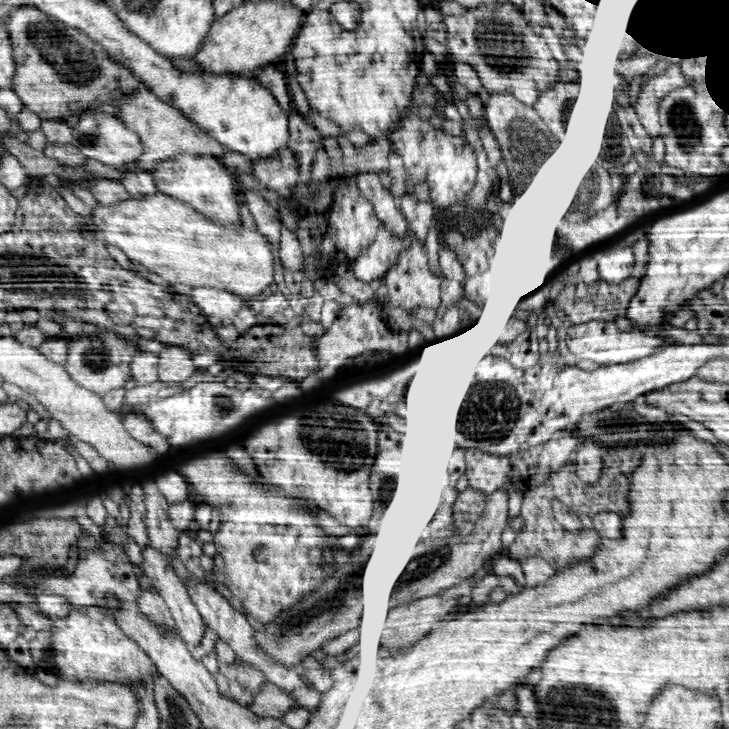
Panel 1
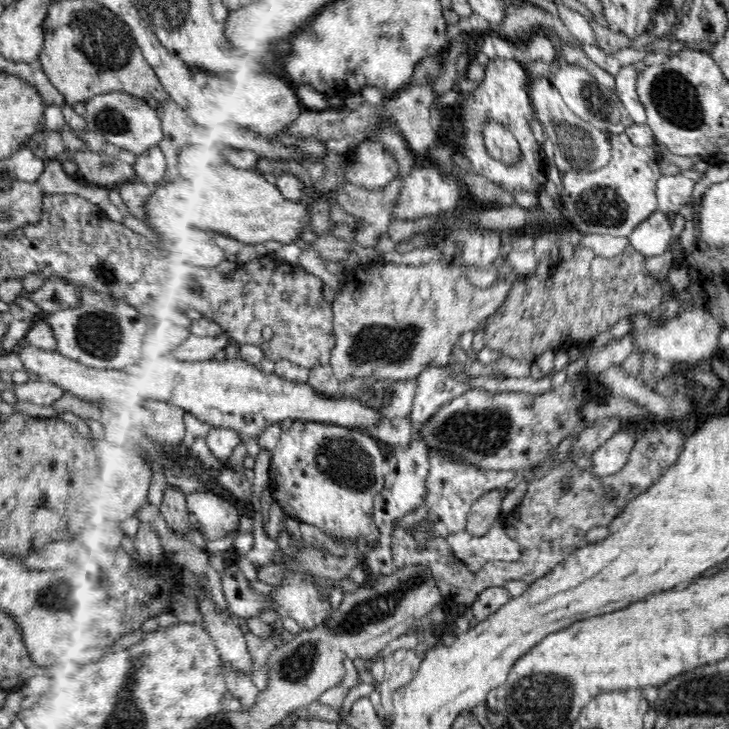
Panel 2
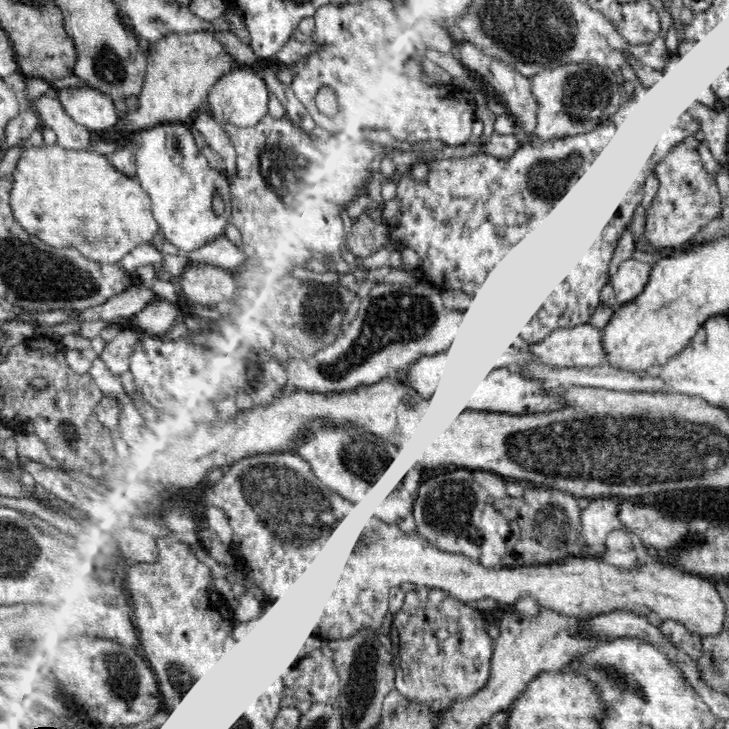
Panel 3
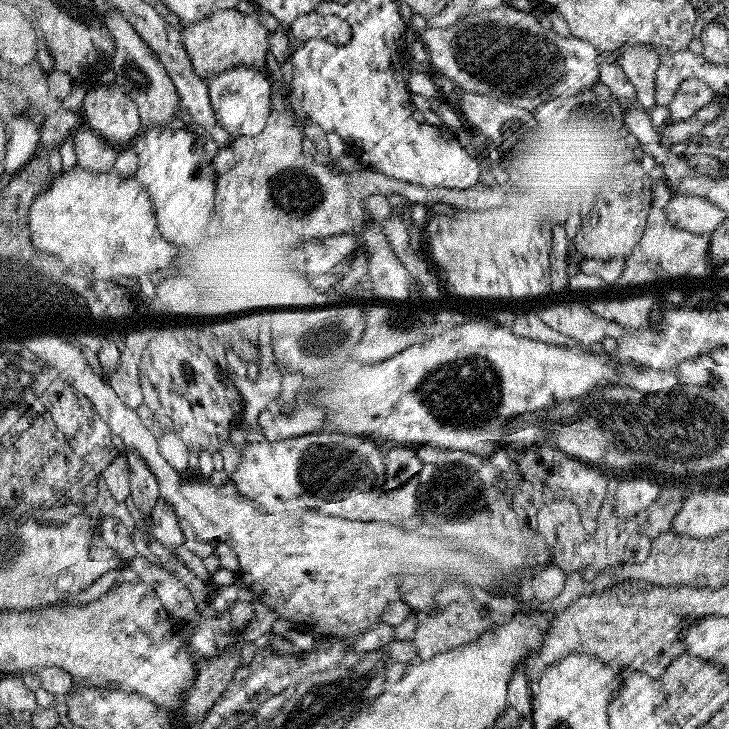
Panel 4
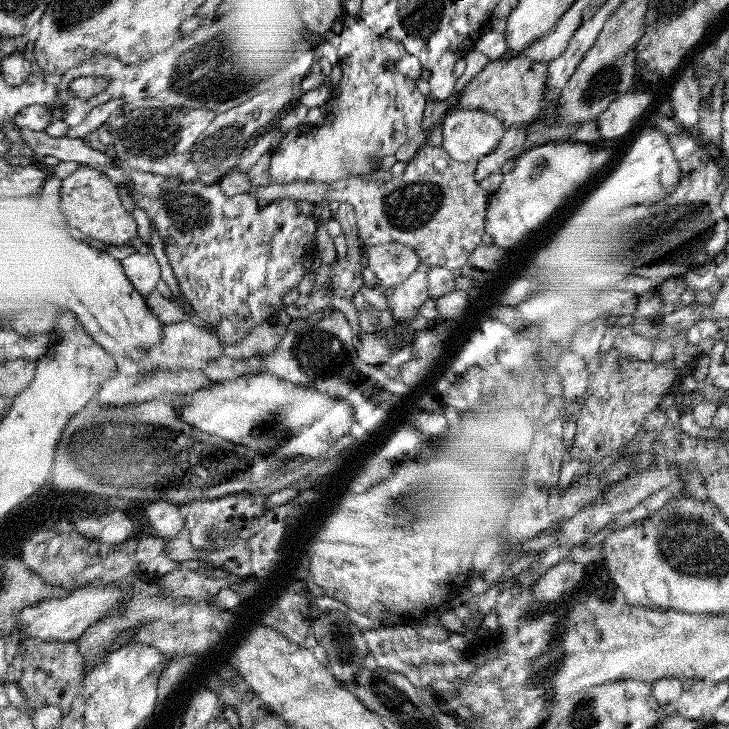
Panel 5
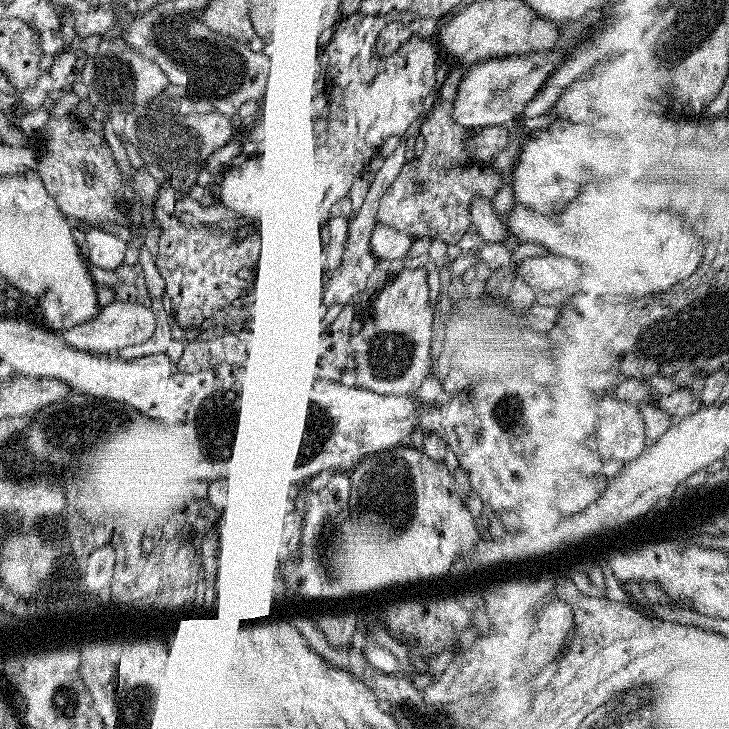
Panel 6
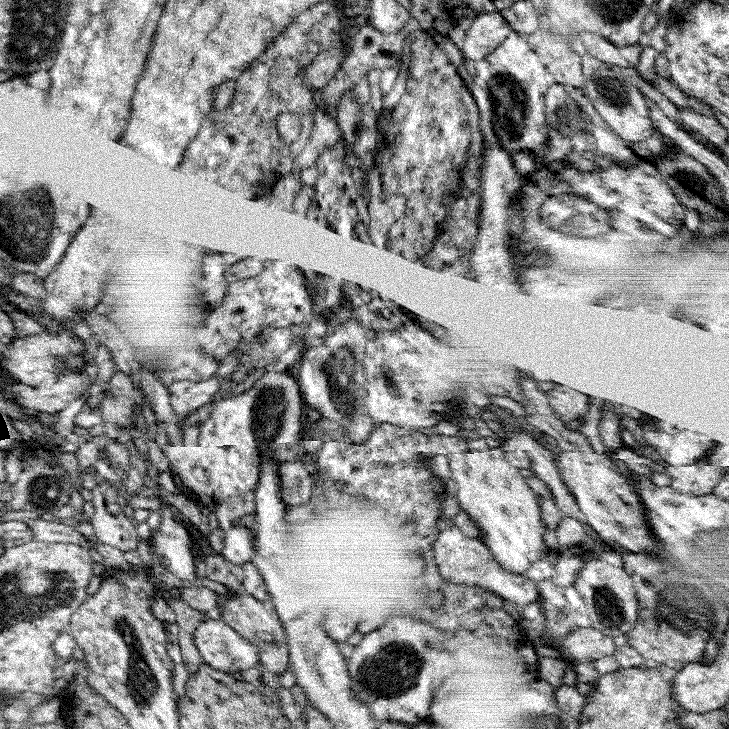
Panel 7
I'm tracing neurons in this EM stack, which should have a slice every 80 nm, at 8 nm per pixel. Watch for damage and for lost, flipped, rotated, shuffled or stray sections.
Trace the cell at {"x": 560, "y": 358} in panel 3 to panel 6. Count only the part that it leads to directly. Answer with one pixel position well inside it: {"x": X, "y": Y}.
{"x": 121, "y": 324}

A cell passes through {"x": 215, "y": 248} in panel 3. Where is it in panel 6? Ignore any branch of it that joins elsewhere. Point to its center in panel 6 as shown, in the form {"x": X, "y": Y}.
{"x": 492, "y": 230}

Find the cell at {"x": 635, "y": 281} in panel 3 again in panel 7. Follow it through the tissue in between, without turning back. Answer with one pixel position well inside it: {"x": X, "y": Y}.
{"x": 486, "y": 32}

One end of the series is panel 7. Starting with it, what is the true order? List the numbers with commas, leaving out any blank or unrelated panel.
7, 2, 1, 6, 4, 5, 3

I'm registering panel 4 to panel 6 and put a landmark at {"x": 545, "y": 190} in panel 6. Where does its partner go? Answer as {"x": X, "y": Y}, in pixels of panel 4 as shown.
{"x": 184, "y": 205}

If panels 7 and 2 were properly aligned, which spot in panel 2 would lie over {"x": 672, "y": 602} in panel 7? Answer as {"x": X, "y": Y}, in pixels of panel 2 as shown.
{"x": 116, "y": 56}

